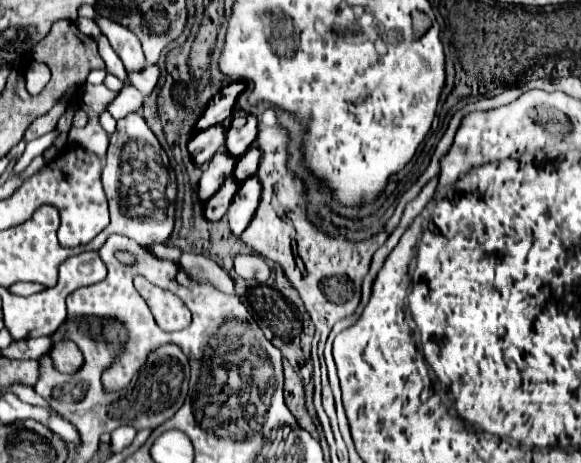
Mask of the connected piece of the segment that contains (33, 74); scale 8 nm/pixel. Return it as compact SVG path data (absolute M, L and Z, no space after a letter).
M32 62L30 68L26 70L26 88L30 94L42 92L42 88L48 84L48 80L50 80L50 70L46 64Z

